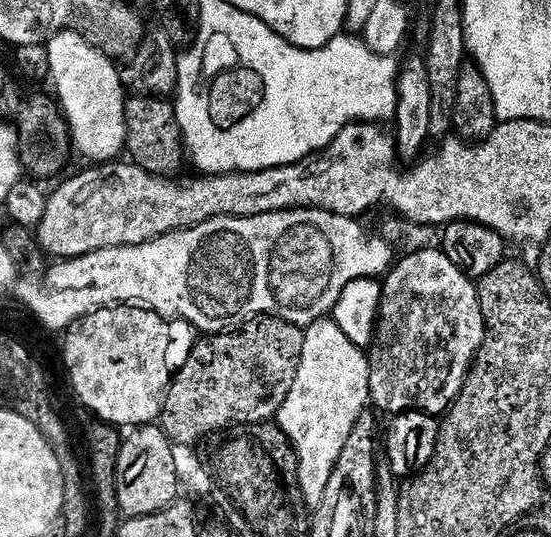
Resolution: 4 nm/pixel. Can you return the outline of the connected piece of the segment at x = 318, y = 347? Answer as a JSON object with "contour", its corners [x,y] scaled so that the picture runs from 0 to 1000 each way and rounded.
{"contour":[[[606,598],[568,601],[552,618],[546,678],[499,780],[537,838],[554,935],[575,940],[604,892],[623,836],[641,818],[641,801],[672,756],[670,711],[681,691],[672,663],[668,669],[664,655],[637,637]]]}

